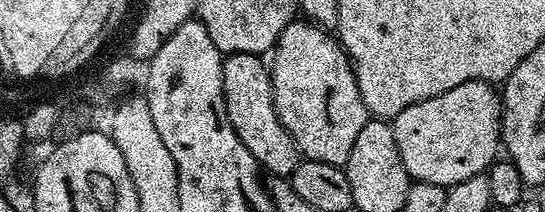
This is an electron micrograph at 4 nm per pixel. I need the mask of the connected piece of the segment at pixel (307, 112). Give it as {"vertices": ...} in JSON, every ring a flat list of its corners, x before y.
{"vertices":[[310,20,290,22,273,47,269,73,279,122,295,141,300,155,313,162,346,167,353,140,365,128,369,115,343,47]]}

